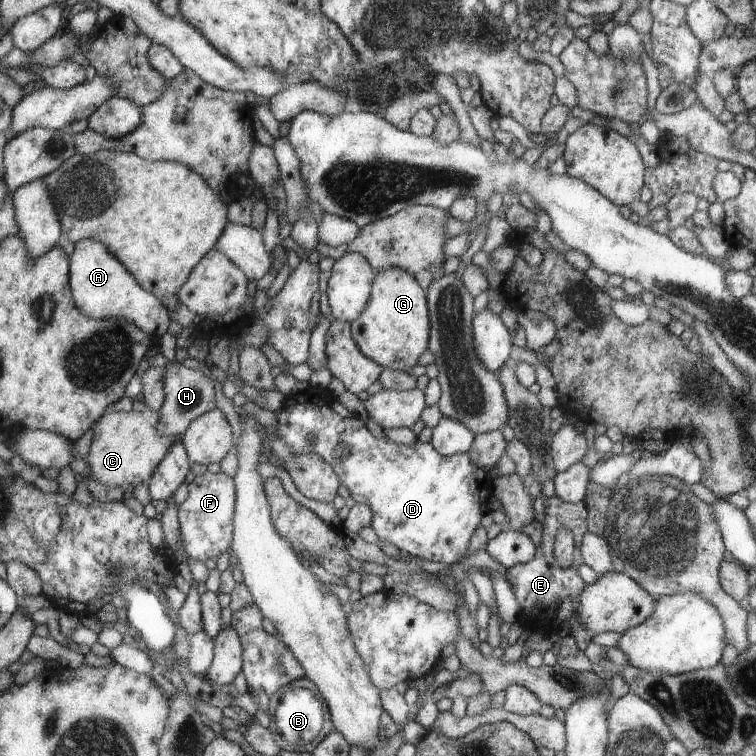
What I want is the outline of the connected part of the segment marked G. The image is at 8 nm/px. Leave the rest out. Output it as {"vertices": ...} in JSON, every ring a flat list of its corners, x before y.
{"vertices":[[392,267,381,270,373,282,369,304,361,316,351,322,354,342,362,354,383,366,384,370,407,372,414,368,429,347,431,322,428,322,426,293,409,272]]}

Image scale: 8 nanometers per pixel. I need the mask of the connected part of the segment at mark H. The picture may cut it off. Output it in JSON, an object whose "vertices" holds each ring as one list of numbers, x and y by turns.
{"vertices":[[170,363,165,368,163,382,165,385,165,402,157,410,161,419,157,431,162,437,182,437,183,432,186,432,188,425,195,418,216,408,214,384,201,371,189,369,181,363]]}

